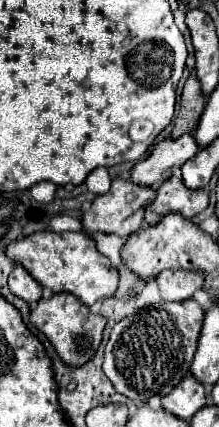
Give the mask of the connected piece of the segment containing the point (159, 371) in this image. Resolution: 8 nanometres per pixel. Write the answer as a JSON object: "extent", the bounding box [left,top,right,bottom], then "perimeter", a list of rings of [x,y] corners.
{"extent":[103,299,203,403],"perimeter":[[[195,299],[137,309],[113,327],[103,369],[115,389],[133,401],[145,403],[153,393],[163,397],[189,373],[201,325],[203,309]]]}

